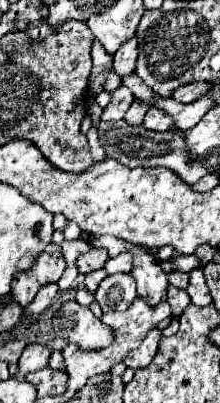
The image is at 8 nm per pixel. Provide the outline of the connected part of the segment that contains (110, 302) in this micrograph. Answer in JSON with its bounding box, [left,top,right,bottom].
[95,273,135,313]

